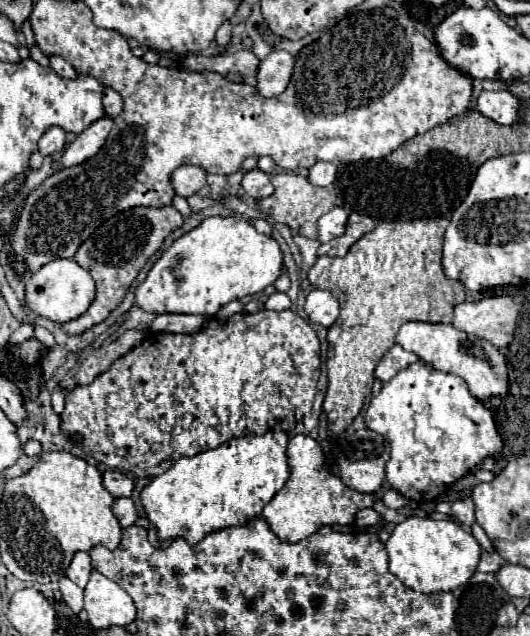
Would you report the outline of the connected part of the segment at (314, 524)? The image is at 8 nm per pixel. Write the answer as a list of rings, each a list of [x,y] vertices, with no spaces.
[[[294,435],[288,441],[286,455],[292,471],[290,479],[286,481],[286,487],[282,487],[282,491],[278,491],[278,495],[274,495],[274,499],[262,509],[262,517],[282,541],[298,543],[324,525],[354,525],[360,509],[374,507],[376,495],[362,495],[352,487],[346,487],[340,477],[326,469],[324,449],[314,437]]]

